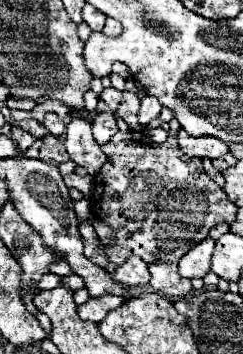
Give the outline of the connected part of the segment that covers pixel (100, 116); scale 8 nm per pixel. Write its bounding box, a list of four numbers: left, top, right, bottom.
[92,112,118,144]

